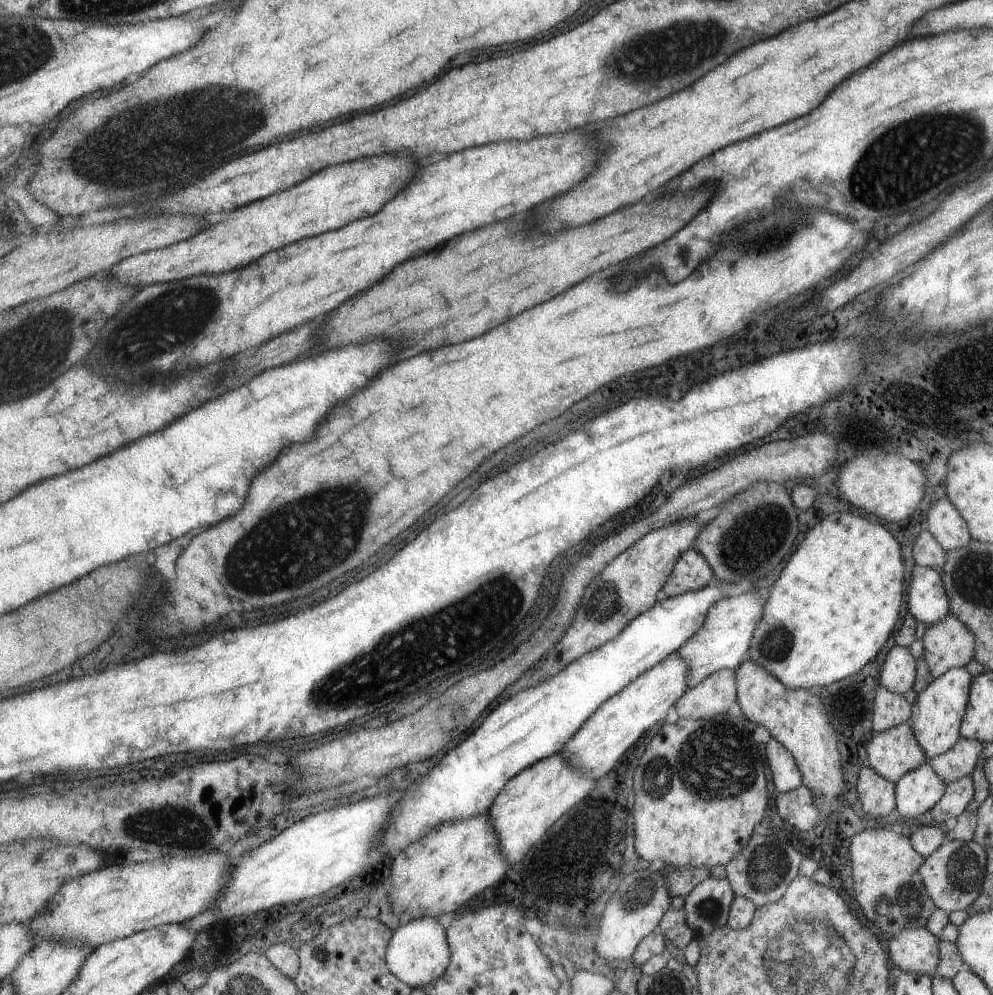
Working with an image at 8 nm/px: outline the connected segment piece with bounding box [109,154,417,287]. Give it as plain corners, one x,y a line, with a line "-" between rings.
407,154
395,156
375,156
375,158
361,158
351,164
339,164
339,166
329,166
321,170
321,174
315,174
313,178
285,190
269,196
267,200
257,200
249,206
243,206
235,210
229,218
214,224
206,224
206,227
199,234
187,240
166,246
164,249
150,250
113,265
109,272
115,278
119,279
125,286
137,285
146,287
155,283
166,283
180,281
184,278
212,275
224,272
231,272
235,269
243,268
249,265
251,260
261,258
267,250
279,250
281,246
287,246
291,242
297,242
301,238
311,238
329,230
339,230
359,218
371,216
379,212
395,194
405,188
417,172
417,162
413,162

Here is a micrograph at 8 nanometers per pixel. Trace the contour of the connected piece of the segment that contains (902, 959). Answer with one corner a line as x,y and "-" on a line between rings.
925,927
904,928
888,938
886,949
891,962
906,973
933,976
939,965
939,939

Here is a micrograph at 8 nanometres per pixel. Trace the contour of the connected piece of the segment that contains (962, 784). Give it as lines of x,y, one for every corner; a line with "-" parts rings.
965,775
956,781
949,781
944,796
928,812
936,823
951,822
965,810
971,798
973,798
973,782
971,775

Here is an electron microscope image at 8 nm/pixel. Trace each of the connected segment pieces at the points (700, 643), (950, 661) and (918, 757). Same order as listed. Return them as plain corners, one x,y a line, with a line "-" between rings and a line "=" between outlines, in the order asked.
746,592
741,596
727,597
721,599
716,605
709,609
708,618
704,625
684,645
676,650
688,661
688,686
693,688
700,685
708,676
723,669
737,669
747,659
749,644
752,634
759,622
763,620
763,608
766,592
759,600
763,592
=
953,615
935,625
928,625
922,635
922,656
933,678
947,673
949,669
963,667
975,656
975,635
=
909,722
874,734
865,750
868,766
894,784
905,773
927,762
927,756
916,741

